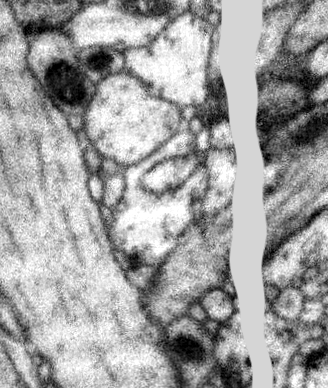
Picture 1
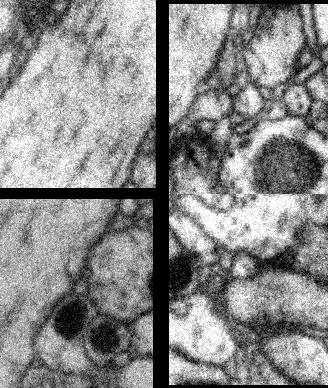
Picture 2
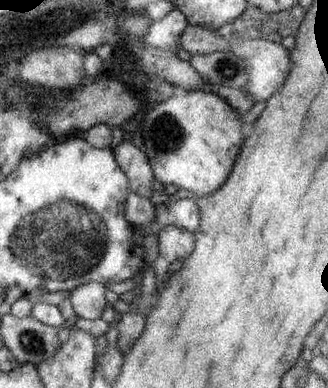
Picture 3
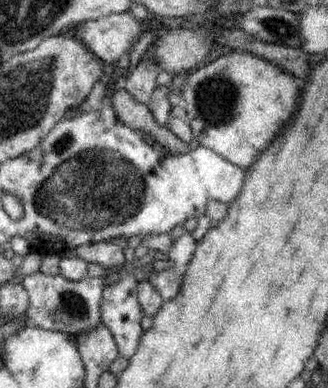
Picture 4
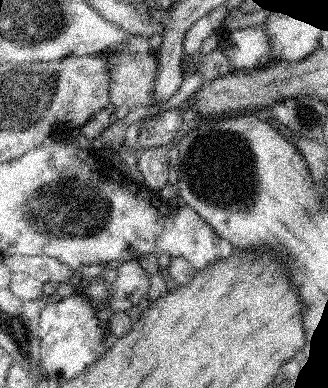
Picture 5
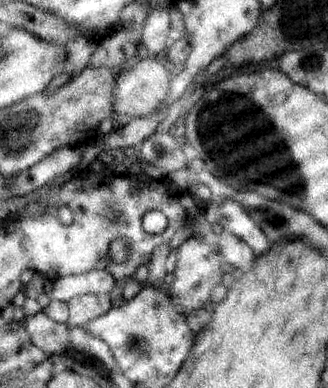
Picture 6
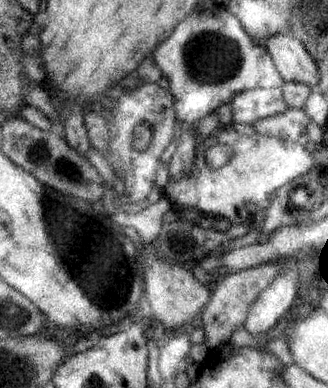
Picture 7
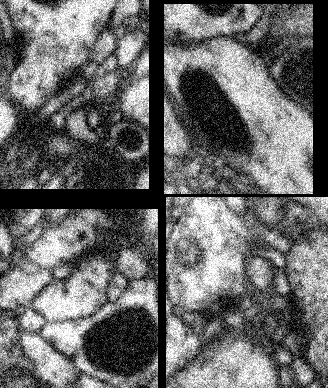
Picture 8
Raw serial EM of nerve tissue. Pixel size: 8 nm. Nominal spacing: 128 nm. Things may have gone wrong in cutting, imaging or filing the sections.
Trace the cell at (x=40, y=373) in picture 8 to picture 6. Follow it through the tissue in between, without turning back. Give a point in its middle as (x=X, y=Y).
(x=51, y=337)

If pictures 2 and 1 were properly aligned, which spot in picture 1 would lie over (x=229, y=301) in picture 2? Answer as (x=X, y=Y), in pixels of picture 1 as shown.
(x=202, y=91)

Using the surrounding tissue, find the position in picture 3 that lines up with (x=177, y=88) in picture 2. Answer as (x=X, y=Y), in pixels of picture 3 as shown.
(x=163, y=324)

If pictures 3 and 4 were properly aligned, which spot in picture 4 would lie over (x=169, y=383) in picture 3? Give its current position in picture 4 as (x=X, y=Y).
(x=194, y=344)

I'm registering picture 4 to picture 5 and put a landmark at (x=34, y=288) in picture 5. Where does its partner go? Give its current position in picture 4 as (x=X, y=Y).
(x=85, y=270)

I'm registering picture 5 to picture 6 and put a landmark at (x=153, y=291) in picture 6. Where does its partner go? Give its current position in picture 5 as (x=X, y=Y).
(x=98, y=291)

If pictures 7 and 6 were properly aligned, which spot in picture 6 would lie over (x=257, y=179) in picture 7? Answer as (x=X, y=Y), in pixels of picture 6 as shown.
(x=88, y=227)

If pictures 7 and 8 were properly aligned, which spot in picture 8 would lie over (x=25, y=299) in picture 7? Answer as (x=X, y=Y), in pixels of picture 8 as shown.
(x=283, y=87)

